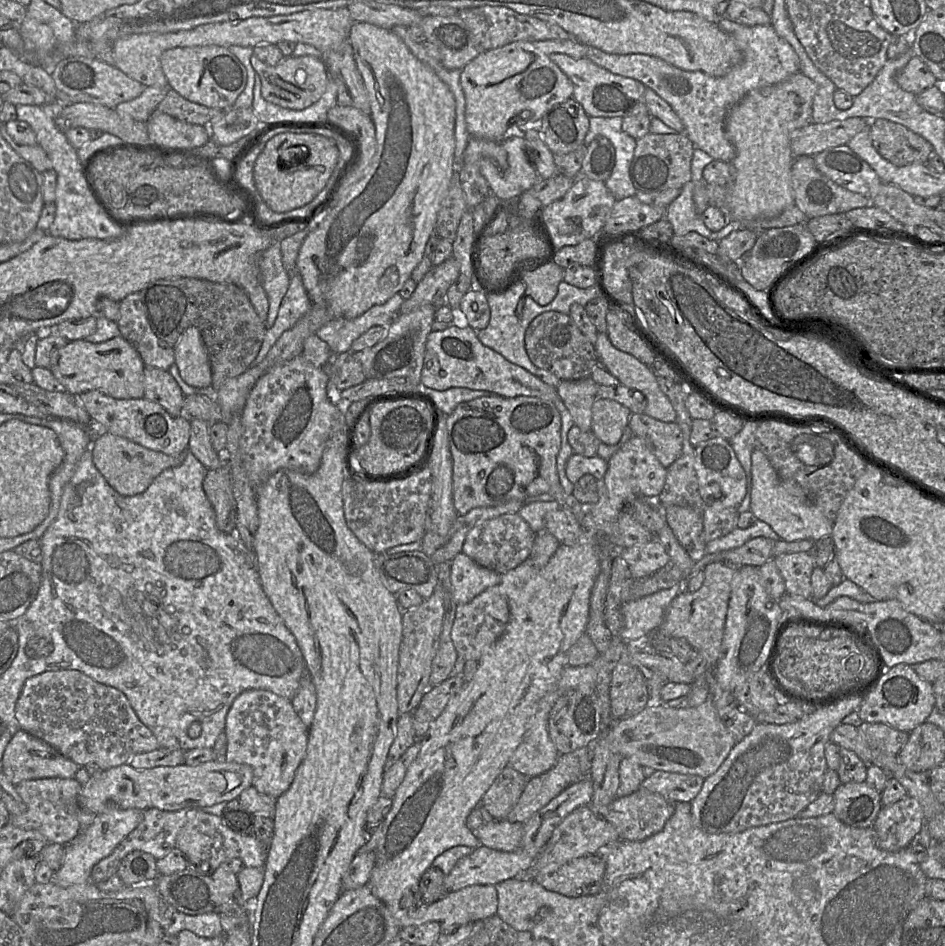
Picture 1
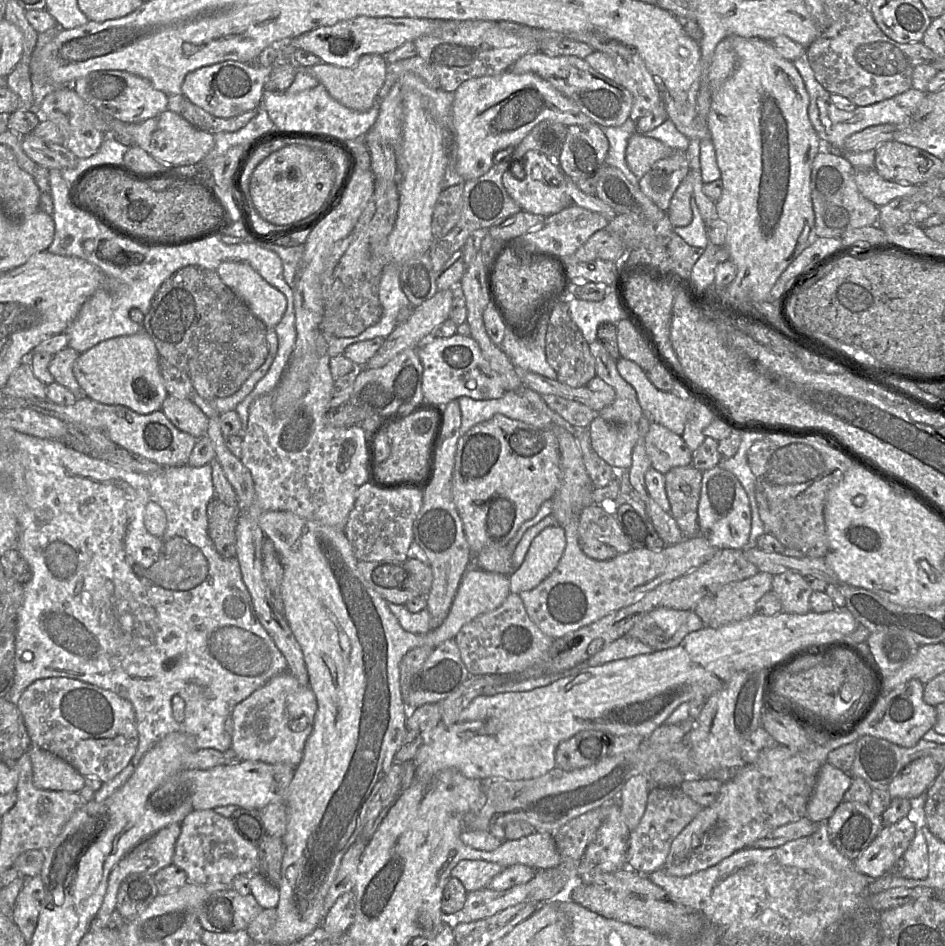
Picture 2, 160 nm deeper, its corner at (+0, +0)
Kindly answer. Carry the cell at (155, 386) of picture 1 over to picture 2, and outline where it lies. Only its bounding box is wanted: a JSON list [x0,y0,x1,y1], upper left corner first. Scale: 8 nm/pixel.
[161,394,209,440]

